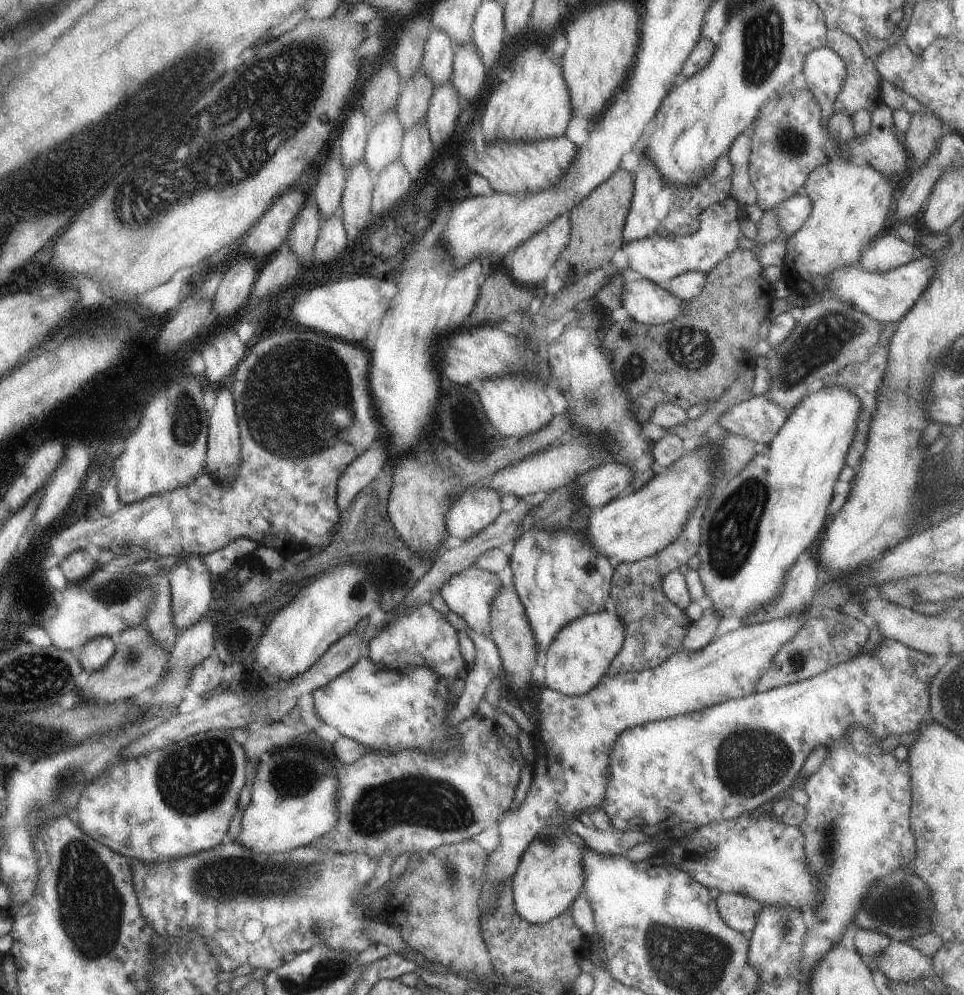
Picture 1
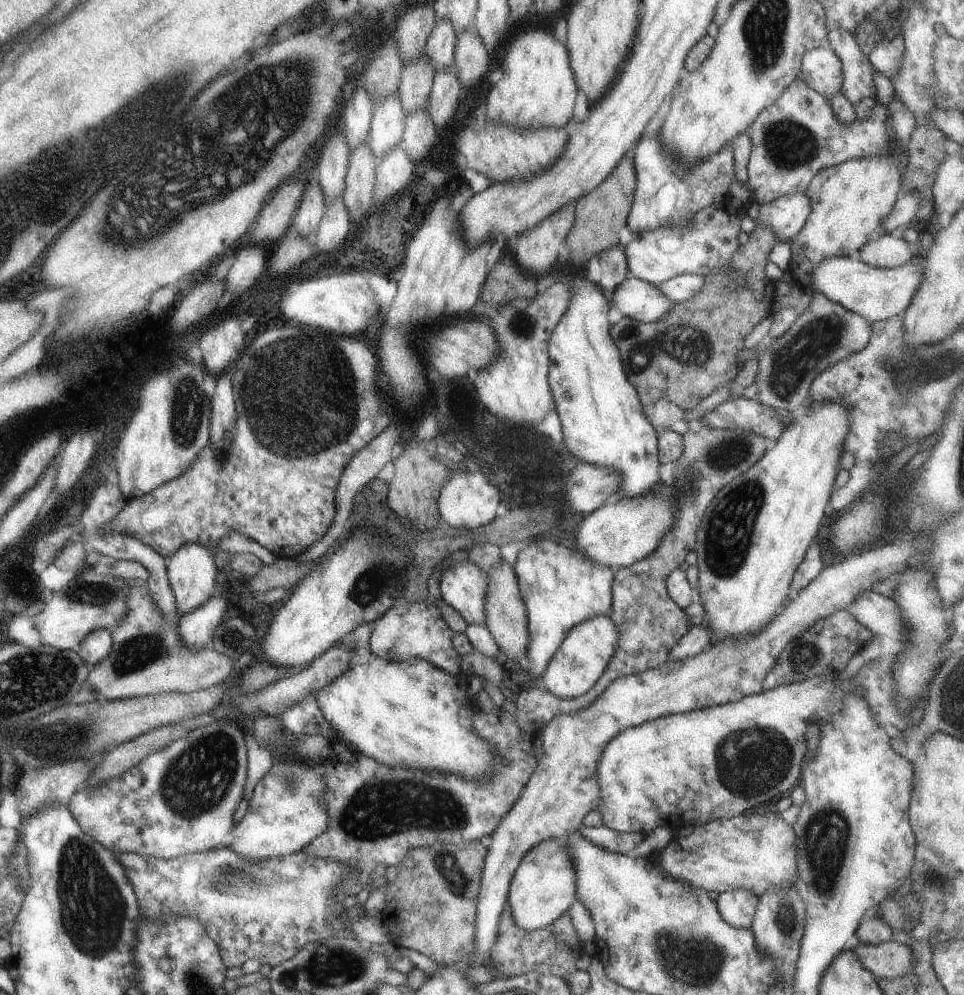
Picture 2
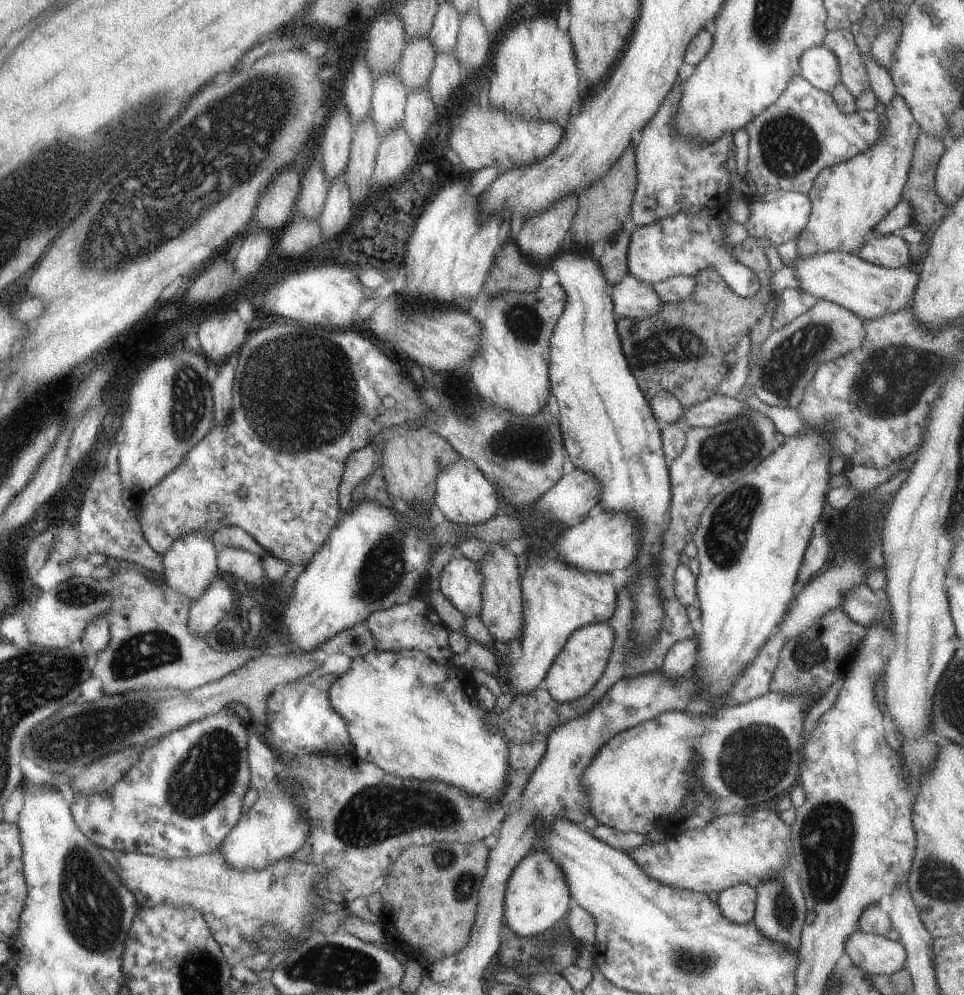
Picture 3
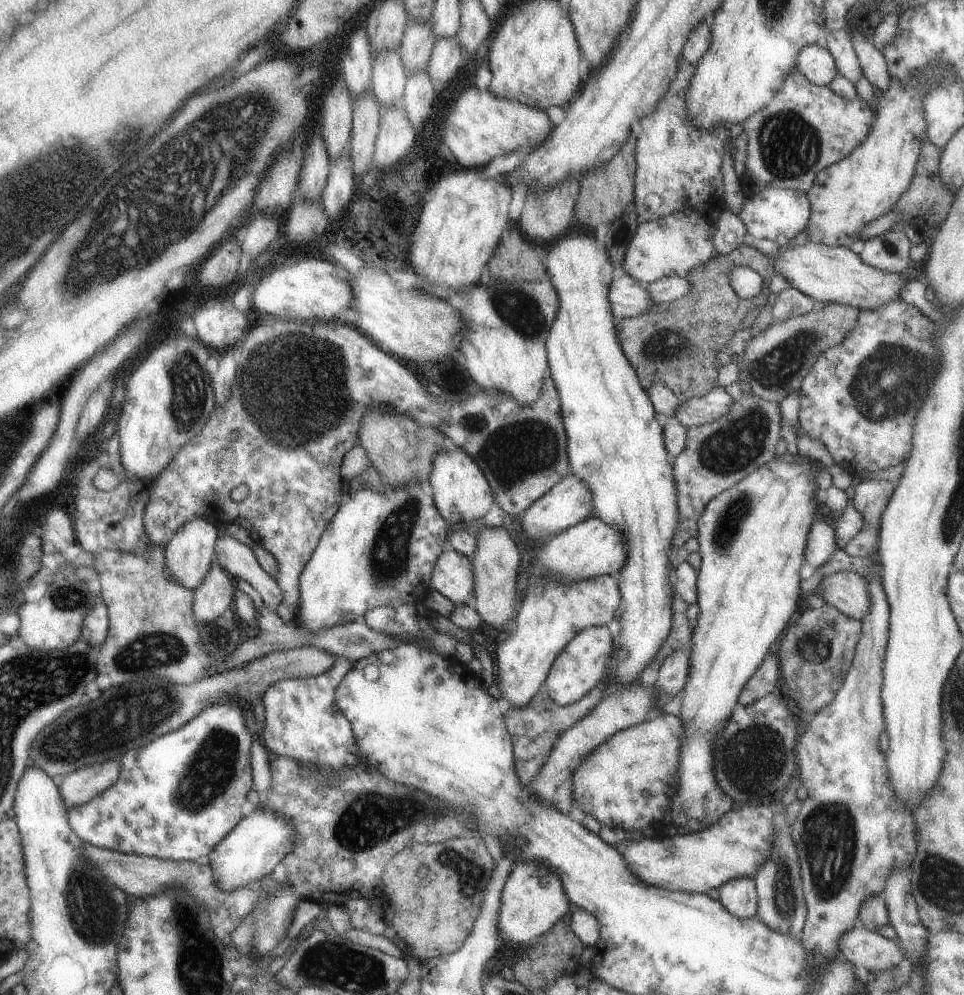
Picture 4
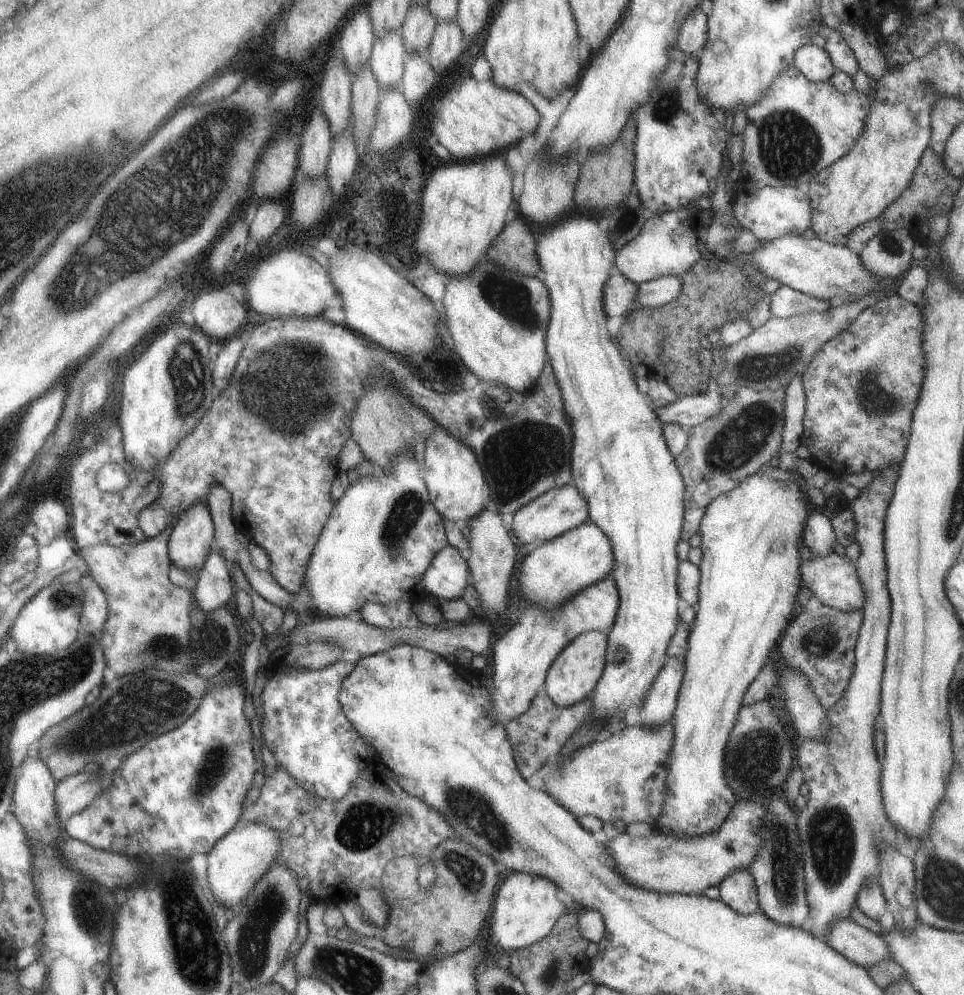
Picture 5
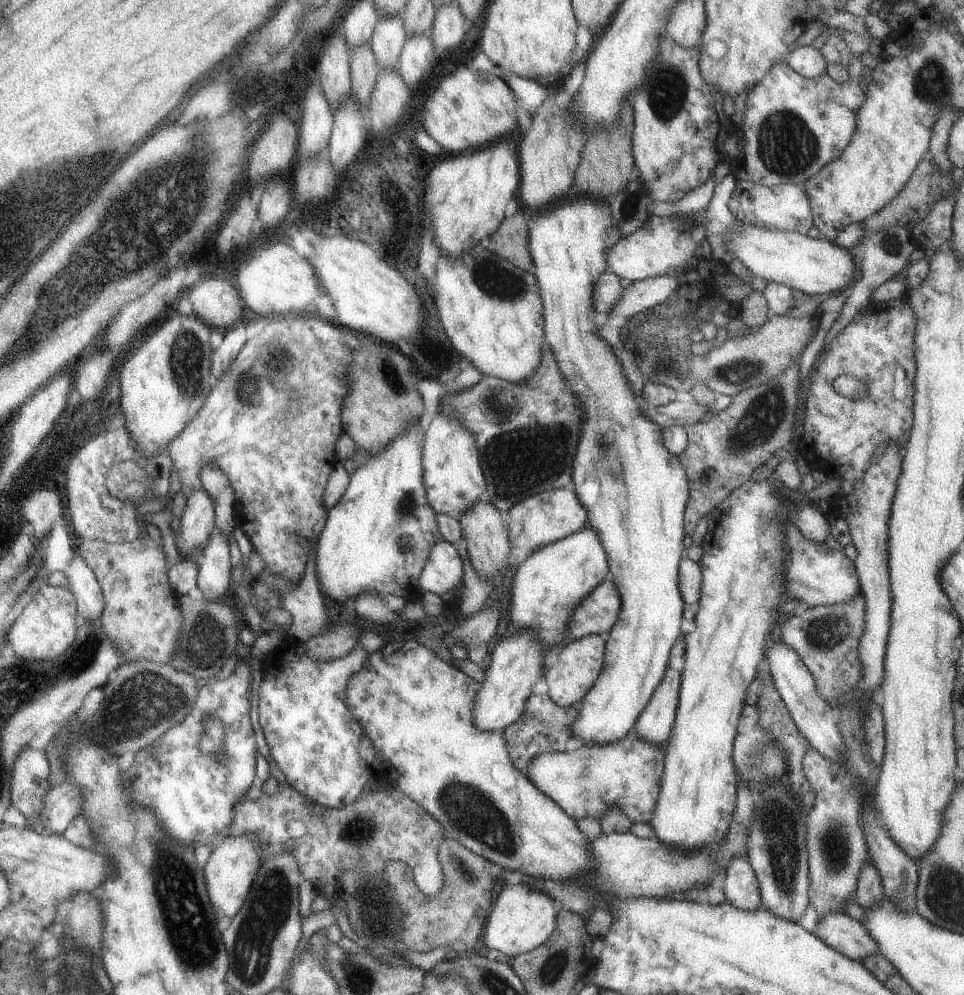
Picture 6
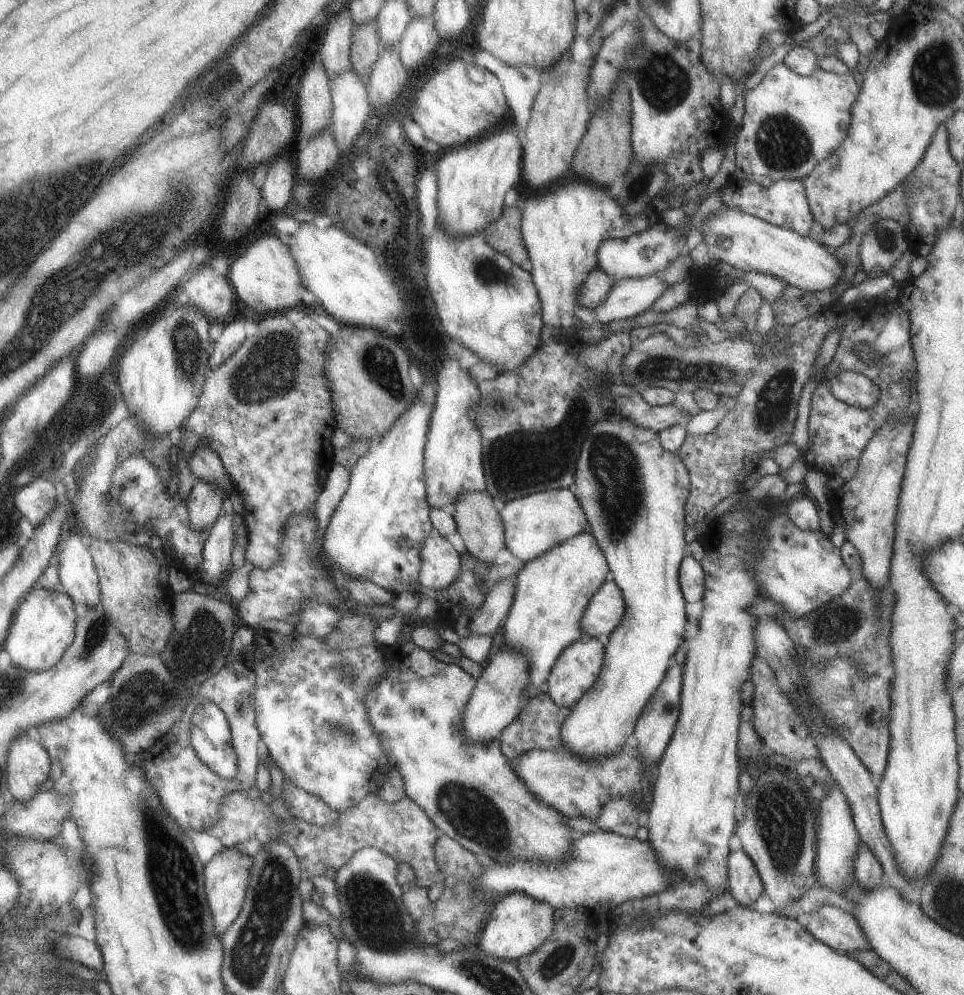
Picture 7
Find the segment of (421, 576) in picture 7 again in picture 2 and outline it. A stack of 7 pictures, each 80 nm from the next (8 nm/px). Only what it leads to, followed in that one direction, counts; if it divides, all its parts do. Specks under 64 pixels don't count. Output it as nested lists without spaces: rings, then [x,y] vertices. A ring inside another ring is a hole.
[[[469,560],[445,569],[438,578],[442,601],[457,610],[467,625],[485,626],[487,583],[487,573]]]

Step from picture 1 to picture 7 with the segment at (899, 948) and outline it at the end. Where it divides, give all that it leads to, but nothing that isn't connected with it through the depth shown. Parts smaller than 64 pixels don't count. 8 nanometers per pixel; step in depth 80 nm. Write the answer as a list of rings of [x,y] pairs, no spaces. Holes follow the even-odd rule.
[[[820,906],[804,929],[815,940],[844,955],[870,948],[854,916],[839,907]]]

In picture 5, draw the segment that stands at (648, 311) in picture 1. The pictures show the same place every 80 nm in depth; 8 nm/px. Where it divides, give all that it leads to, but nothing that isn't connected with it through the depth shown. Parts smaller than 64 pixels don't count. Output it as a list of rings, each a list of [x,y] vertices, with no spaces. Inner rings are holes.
[[[611,272],[602,290],[602,305],[606,316],[623,316],[634,308],[636,285],[623,275]]]

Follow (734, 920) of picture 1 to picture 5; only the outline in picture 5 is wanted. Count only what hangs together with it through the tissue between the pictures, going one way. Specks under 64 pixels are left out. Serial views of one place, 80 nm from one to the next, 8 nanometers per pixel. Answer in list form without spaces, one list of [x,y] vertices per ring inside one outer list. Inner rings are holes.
[[[738,869],[726,876],[717,885],[717,890],[719,900],[739,914],[748,915],[758,910],[753,877],[745,869]]]

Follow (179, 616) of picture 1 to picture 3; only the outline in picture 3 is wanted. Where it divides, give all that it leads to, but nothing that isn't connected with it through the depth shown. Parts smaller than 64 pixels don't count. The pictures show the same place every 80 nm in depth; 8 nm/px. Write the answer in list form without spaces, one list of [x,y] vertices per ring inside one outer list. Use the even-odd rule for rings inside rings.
[[[187,533],[174,540],[174,543],[161,555],[163,582],[173,592],[189,599],[192,603],[210,586],[212,580],[219,575],[216,567],[216,552],[207,533]]]

